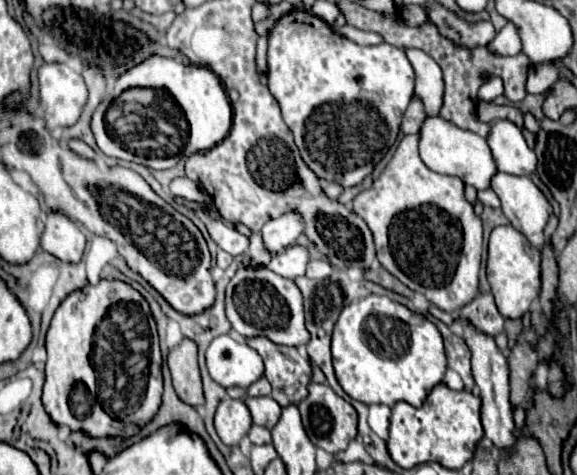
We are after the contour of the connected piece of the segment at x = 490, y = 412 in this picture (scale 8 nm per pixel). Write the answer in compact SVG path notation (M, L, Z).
M462 322L462 326L464 326L464 340L466 340L466 344L468 344L470 352L472 352L474 380L476 380L476 386L480 388L480 398L482 398L482 424L484 424L486 438L496 448L510 448L510 446L514 446L516 438L512 436L514 420L512 420L512 406L510 406L510 400L508 400L510 382L508 382L506 354L498 350L498 346L494 344L494 338L476 332L474 326L470 326L466 322Z

